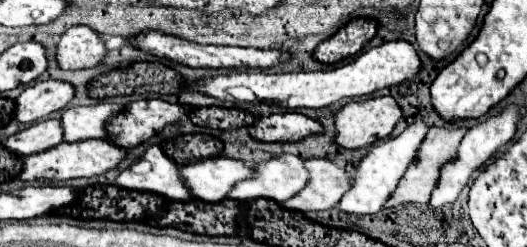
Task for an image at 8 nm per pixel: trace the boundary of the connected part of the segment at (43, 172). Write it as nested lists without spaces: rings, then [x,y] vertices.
[[[86,140],[86,142],[60,142],[58,146],[54,146],[52,150],[44,150],[40,154],[32,154],[26,156],[22,160],[22,170],[20,174],[16,174],[18,180],[22,182],[30,182],[30,180],[38,180],[38,182],[60,182],[60,180],[70,180],[70,178],[82,178],[82,176],[98,176],[104,174],[106,170],[114,168],[122,158],[126,156],[124,148],[114,146],[110,140]]]

